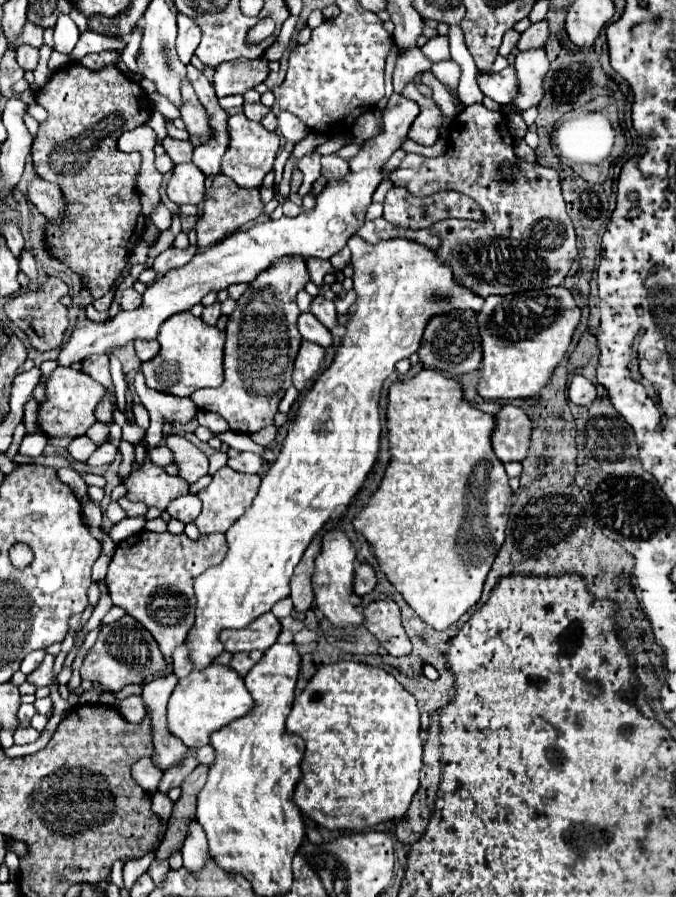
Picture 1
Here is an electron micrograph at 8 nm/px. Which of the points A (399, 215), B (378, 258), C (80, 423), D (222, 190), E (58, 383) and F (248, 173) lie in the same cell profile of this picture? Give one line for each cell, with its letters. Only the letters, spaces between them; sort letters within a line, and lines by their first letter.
A
B
C E
D
F

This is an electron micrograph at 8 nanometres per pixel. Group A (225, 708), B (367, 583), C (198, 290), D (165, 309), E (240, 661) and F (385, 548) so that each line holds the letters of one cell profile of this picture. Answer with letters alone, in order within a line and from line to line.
A
B
C D
E
F

